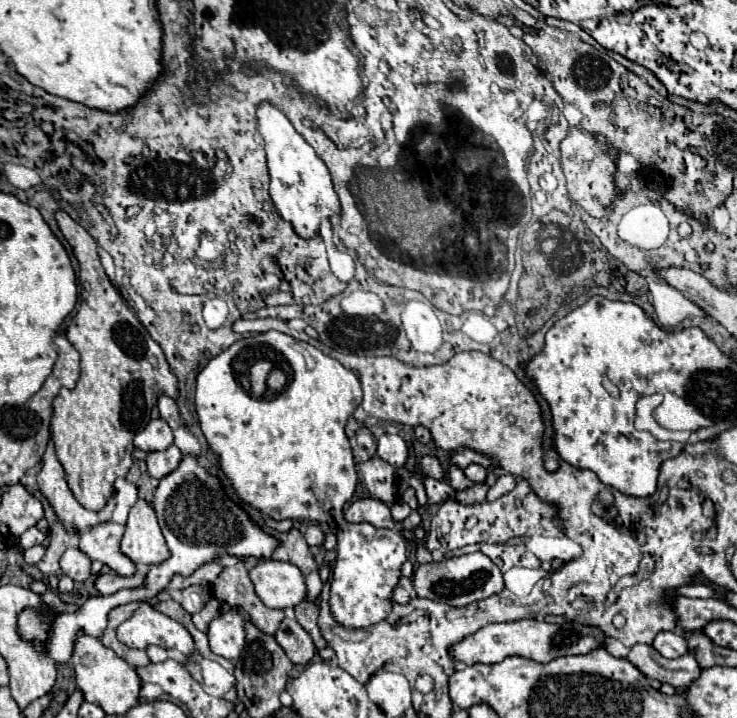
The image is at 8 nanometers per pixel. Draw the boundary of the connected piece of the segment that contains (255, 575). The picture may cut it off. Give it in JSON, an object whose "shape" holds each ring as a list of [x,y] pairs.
{"shape":[[[261,560],[249,570],[257,596],[269,608],[287,608],[307,596],[303,574],[297,566],[279,560]]]}

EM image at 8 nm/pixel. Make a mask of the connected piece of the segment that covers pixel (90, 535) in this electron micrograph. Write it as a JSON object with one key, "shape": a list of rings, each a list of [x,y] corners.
{"shape":[[[115,522],[93,526],[81,534],[79,550],[85,552],[91,560],[99,560],[107,564],[119,576],[133,576],[133,572],[137,572],[137,564],[133,564],[133,560],[129,560],[119,550],[123,532],[125,528]]]}

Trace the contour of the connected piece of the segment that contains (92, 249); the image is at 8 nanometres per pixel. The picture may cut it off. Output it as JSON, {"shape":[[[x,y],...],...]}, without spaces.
{"shape":[[[57,212],[55,214],[59,228],[67,242],[73,246],[73,254],[79,260],[79,280],[81,280],[81,304],[77,314],[66,329],[66,336],[69,342],[77,348],[81,354],[81,376],[73,390],[61,390],[55,400],[55,414],[51,422],[53,442],[57,450],[57,458],[61,460],[69,488],[77,502],[83,508],[89,508],[91,512],[99,512],[109,496],[113,496],[113,484],[117,478],[125,478],[131,464],[133,464],[133,436],[151,420],[151,408],[155,406],[157,398],[161,394],[177,398],[177,378],[169,372],[169,364],[159,348],[159,344],[149,336],[145,326],[139,322],[137,314],[129,310],[117,288],[109,282],[99,252],[97,252],[97,240],[79,226],[69,214]]]}

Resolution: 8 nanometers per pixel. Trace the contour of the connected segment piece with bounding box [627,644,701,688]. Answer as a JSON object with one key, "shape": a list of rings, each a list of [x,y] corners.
{"shape":[[[635,644],[627,660],[647,678],[659,680],[661,684],[667,682],[675,688],[687,688],[701,674],[701,668],[691,654],[669,660],[649,644]]]}

